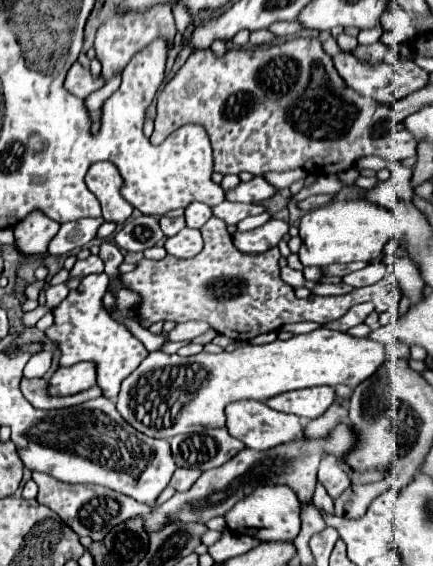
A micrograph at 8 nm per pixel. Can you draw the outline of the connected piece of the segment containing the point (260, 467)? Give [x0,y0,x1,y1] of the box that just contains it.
[145,422,387,532]

